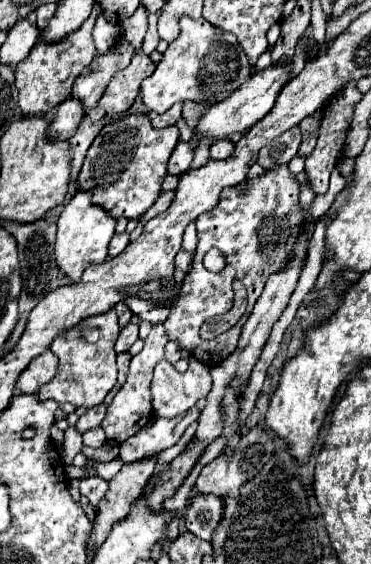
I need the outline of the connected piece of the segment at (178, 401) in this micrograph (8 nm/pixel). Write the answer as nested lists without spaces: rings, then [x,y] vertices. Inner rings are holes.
[[[195,357],[189,359],[185,373],[175,371],[167,361],[159,361],[151,383],[153,409],[157,417],[177,417],[191,409],[201,397],[211,391],[209,367],[199,363]]]

